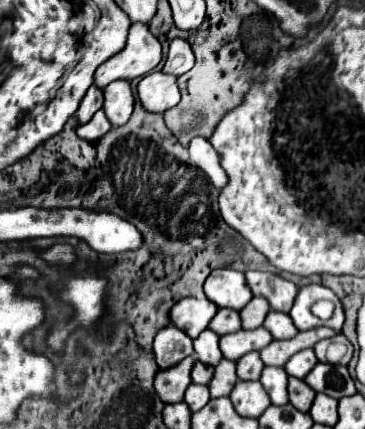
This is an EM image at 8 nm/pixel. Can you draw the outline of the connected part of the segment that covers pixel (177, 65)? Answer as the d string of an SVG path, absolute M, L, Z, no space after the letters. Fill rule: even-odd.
M182 38L172 40L170 50L168 50L168 60L162 70L172 76L182 76L192 66L194 66L194 54L192 54L192 48L188 46L188 42Z

